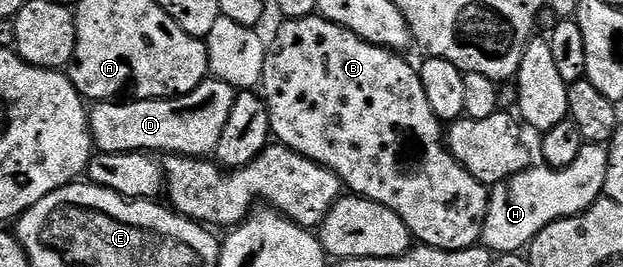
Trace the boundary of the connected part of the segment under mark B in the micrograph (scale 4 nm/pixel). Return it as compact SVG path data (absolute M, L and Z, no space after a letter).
M308 17L304 19L290 19L282 22L273 43L268 44L263 65L263 77L260 86L265 87L263 98L269 109L270 129L274 140L282 147L290 147L297 154L313 160L315 163L328 167L352 194L360 195L362 199L374 199L384 207L390 207L401 220L409 226L410 232L417 235L426 247L439 247L443 251L462 251L468 247L478 246L481 238L481 226L485 223L485 214L489 208L490 188L480 183L475 176L469 174L452 155L449 154L443 142L443 127L440 120L429 105L428 96L421 83L420 74L400 54L383 47L374 47L366 43L358 35L345 30L337 23L330 23L328 19Z

